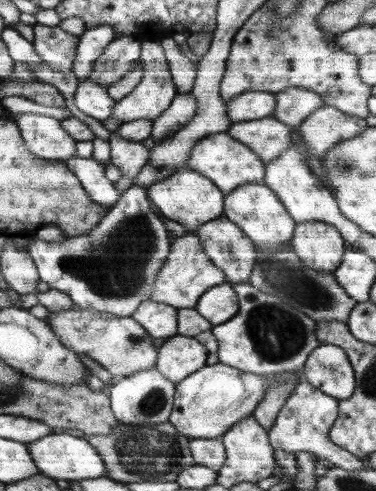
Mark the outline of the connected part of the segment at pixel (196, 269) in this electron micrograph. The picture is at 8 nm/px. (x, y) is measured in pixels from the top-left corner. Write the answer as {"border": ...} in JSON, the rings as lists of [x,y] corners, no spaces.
{"border":[[[189,231],[172,241],[171,253],[160,272],[156,285],[153,285],[153,294],[149,296],[149,301],[173,306],[177,310],[195,308],[204,294],[208,292],[207,290],[212,286],[226,283],[226,278],[224,271],[220,270],[204,253],[204,244],[201,243],[199,236]]]}

